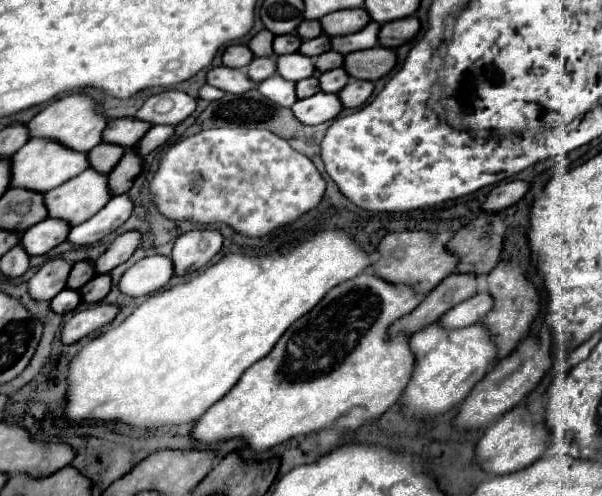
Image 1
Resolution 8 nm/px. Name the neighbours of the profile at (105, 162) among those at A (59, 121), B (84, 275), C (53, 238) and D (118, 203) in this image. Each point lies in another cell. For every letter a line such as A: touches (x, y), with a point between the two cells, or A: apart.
A: touches (94, 146)
B: apart
C: apart
D: apart

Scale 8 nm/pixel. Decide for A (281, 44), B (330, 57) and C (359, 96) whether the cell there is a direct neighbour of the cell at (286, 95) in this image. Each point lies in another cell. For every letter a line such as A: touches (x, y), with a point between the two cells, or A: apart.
A: apart
B: apart
C: apart

